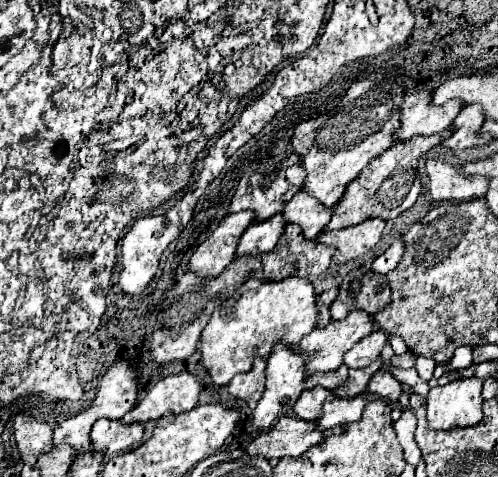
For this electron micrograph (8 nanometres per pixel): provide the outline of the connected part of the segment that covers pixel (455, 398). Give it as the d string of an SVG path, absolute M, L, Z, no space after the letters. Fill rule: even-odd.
M462 378L428 392L428 430L448 430L478 424L482 418L482 382L480 378Z

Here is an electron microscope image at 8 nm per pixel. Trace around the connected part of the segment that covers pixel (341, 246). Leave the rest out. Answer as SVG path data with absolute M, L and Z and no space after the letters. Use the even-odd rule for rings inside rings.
M370 218L352 228L326 232L328 244L332 244L336 248L334 262L350 262L350 260L370 252L380 242L384 226L386 226L386 222L382 218Z

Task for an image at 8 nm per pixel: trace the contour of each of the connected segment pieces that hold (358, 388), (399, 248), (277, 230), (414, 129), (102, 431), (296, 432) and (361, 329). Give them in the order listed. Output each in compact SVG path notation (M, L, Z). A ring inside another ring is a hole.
M378 358L374 364L370 364L368 368L362 368L362 370L348 370L348 380L340 386L340 388L334 388L332 392L338 396L338 398L354 398L358 394L362 394L368 386L368 380L384 366L384 360Z
M400 238L382 256L378 256L372 262L372 270L378 274L388 274L390 270L394 270L398 266L398 262L402 260L402 254L404 254L404 240Z
M282 214L272 216L266 222L256 222L252 228L246 228L244 236L240 238L238 244L238 256L260 256L260 254L268 254L276 248L280 236L284 234L286 228L286 218Z
M414 92L402 106L402 126L396 132L398 140L438 134L452 126L462 108L464 104L460 100L448 100L442 106L432 106L432 92Z
M102 418L92 428L92 446L110 454L122 454L140 444L144 436L144 426L140 422L124 424L120 420Z
M282 416L266 434L252 440L246 448L250 456L264 458L298 458L304 450L324 442L324 434L314 428L316 422L304 422L298 418Z
M352 310L344 320L340 322L330 322L326 328L314 328L308 336L304 336L304 340L300 342L298 350L302 352L302 356L306 358L306 368L308 374L314 372L330 372L330 370L338 370L344 364L344 354L356 344L360 342L364 336L368 336L374 330L374 322L372 316L368 316L364 310Z

